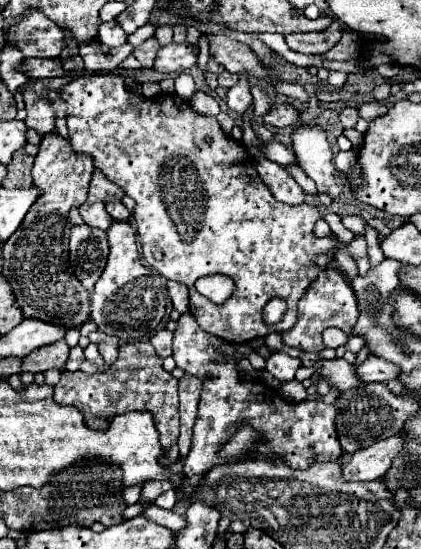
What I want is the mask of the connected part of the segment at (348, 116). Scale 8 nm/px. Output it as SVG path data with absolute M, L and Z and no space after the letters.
M345 107L345 109L341 111L339 119L341 119L341 125L343 125L345 129L351 129L351 127L355 127L355 123L357 123L357 119L359 119L359 113L357 113L355 107Z

